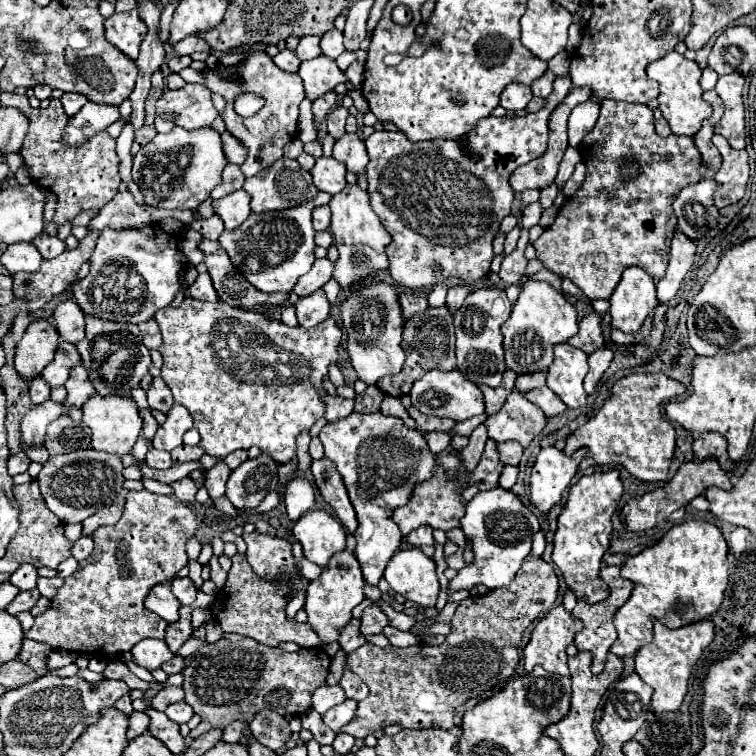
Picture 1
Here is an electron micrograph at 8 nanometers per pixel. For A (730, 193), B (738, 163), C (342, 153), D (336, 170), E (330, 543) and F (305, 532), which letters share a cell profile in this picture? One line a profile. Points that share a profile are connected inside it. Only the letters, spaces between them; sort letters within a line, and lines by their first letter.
A B
C
D
E F

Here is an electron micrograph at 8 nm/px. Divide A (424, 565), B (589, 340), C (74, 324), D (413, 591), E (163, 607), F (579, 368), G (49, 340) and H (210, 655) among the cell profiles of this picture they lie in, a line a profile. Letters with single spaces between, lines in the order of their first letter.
A D
B
C
E
F
G
H

